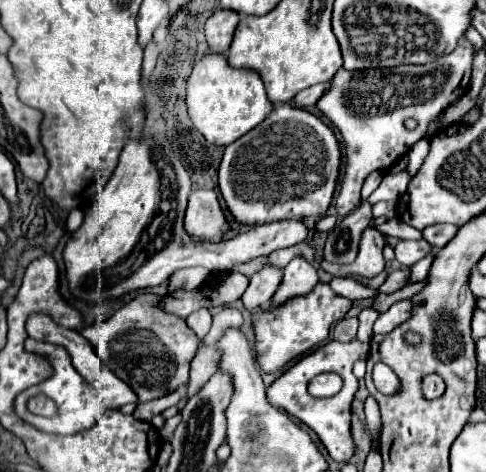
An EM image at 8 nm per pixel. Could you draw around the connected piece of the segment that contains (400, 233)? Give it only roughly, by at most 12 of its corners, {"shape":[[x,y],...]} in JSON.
{"shape":[[401,219],[377,225],[385,237],[421,239],[421,231],[405,225]]}

